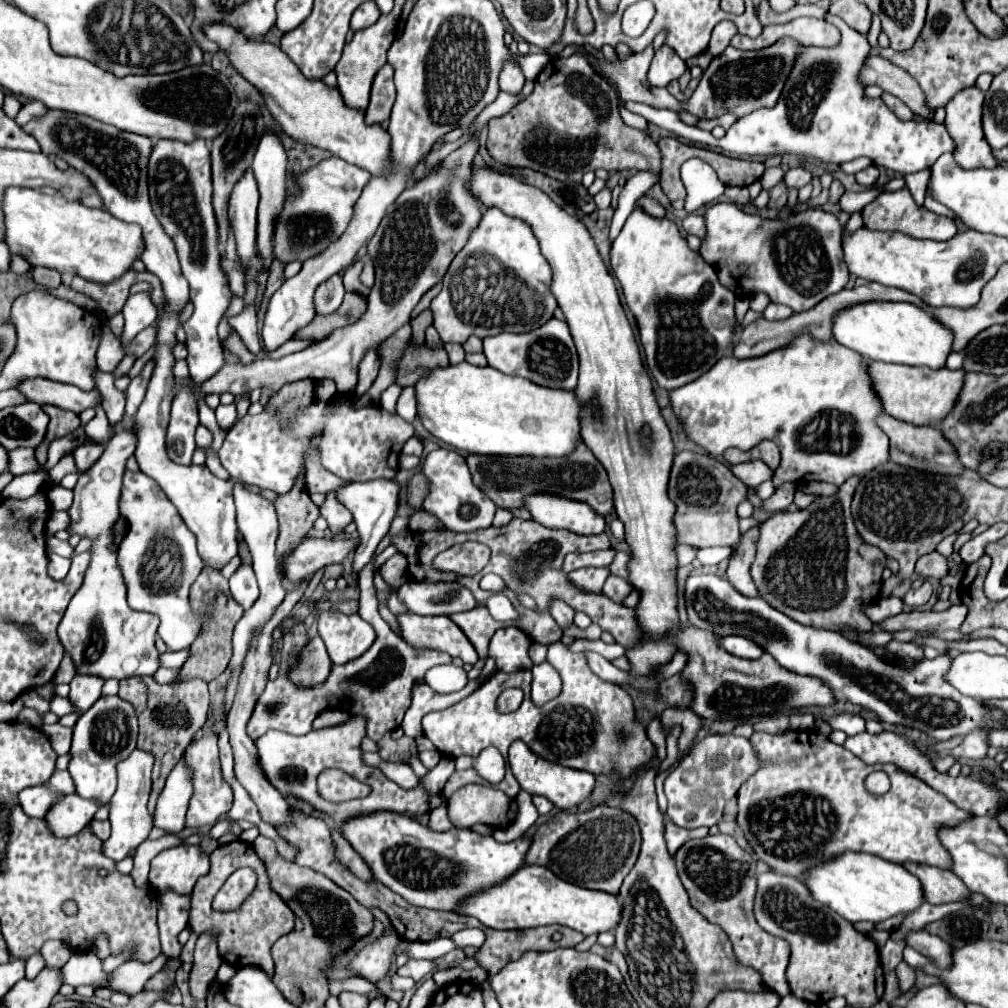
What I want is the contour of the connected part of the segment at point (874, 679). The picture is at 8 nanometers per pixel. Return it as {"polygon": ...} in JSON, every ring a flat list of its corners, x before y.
{"polygon":[[698,574,688,578,686,610,692,626,720,636,736,634,756,642,782,668,794,674,820,678,836,696,844,696,850,702,876,712,882,722,916,726,936,740,948,740,956,734,966,734,976,726,1002,728,1000,722,1006,716,1002,710,986,708,978,700,952,690,952,686,944,682,944,670,948,670,948,662,952,660,948,654,942,654,934,660,922,660,914,668,904,670,884,662,870,648,840,638,840,634,804,626,780,614,762,598,742,596,726,578,716,574]]}

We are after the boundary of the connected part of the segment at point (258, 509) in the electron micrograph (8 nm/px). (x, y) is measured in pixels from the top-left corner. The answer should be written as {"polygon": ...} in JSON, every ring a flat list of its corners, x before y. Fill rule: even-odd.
{"polygon":[[234,480,234,482,236,482,236,486,234,486,234,502,236,502,238,530,244,536,244,540,246,540,246,544,250,548,250,554,254,558,254,574,256,574,256,580,258,580,258,586,260,586,260,596,254,602,254,606,240,618,240,622,236,624,236,630,234,630,234,638,232,638,234,640,234,654,232,654,232,660,230,660,230,666,232,666,234,674,232,674,232,678,228,682,228,688,226,688,226,708,232,706,232,698,234,698,236,686,238,686,240,666,242,666,244,654,248,652,248,642,252,640,254,632,270,618,272,610,276,610,276,606,284,600,284,594,286,594,286,590,280,584,278,572,276,572,276,568,278,568,278,562,276,562,276,538,278,538,276,508,274,508,274,504,270,500,244,490,240,480]]}

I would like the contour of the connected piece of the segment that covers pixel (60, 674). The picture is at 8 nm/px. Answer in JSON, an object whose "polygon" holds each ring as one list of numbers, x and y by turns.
{"polygon":[[64,652,64,658,62,658,62,662,60,662,60,668,58,668,56,676,54,676,54,684,68,684,68,682,74,678,74,674,76,674,74,668,76,668,76,666,72,664,70,654]]}

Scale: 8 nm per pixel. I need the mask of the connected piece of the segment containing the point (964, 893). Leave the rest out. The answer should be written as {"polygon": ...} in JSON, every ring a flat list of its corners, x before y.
{"polygon":[[904,862,902,866,920,880,924,898,930,904,946,904,954,900,966,900,970,896,970,890,966,890,964,882,954,878,950,870,916,862]]}

